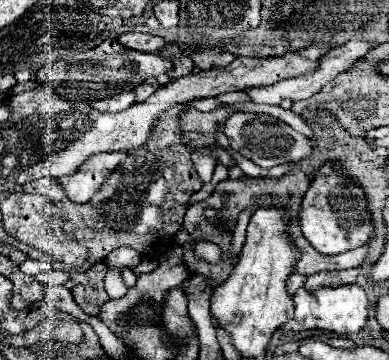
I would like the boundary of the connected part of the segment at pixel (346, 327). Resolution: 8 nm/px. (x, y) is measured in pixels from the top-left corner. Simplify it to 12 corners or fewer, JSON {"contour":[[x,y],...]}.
{"contour":[[357,284],[299,288],[283,330],[357,334],[369,298]]}

